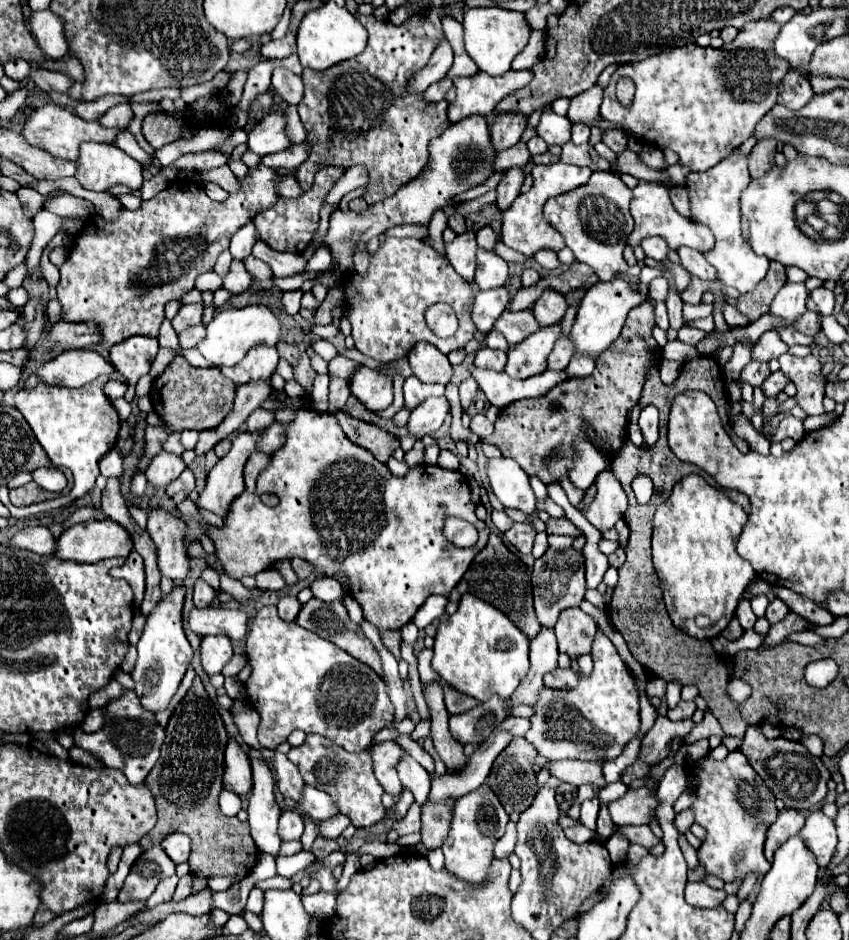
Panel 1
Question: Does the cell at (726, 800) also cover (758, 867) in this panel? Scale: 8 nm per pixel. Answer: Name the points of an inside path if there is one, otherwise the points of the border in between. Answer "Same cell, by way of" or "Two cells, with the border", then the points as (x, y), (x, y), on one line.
Same cell, by way of (742, 835)

